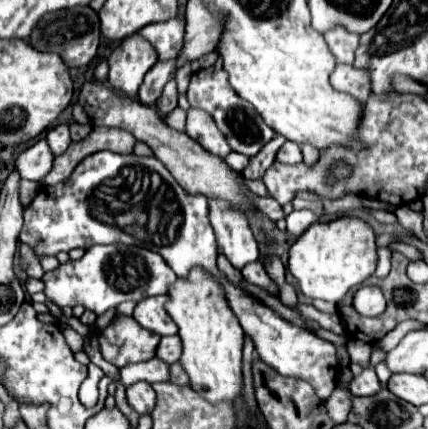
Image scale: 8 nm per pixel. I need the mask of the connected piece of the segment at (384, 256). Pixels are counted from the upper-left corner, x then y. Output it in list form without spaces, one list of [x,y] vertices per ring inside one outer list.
[[[380,247],[378,249],[378,267],[376,267],[376,277],[386,277],[386,273],[390,271],[390,247]]]

